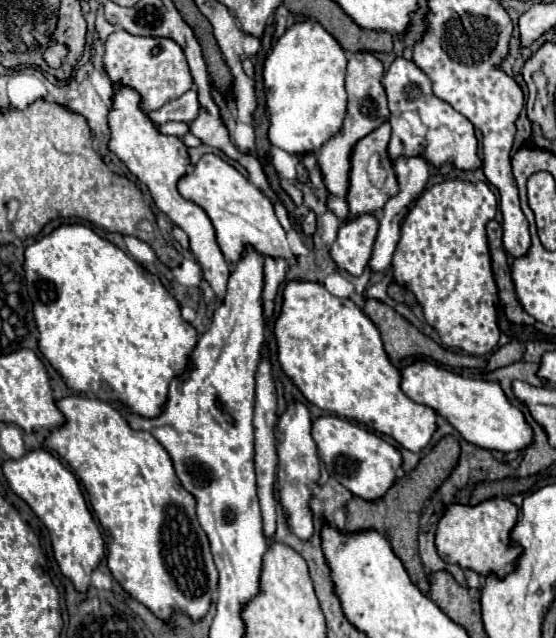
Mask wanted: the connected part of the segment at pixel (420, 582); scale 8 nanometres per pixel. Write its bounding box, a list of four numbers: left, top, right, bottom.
[346,435,460,595]

